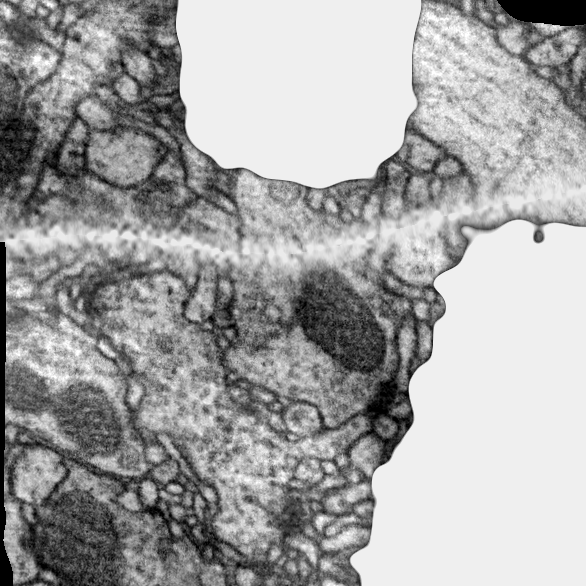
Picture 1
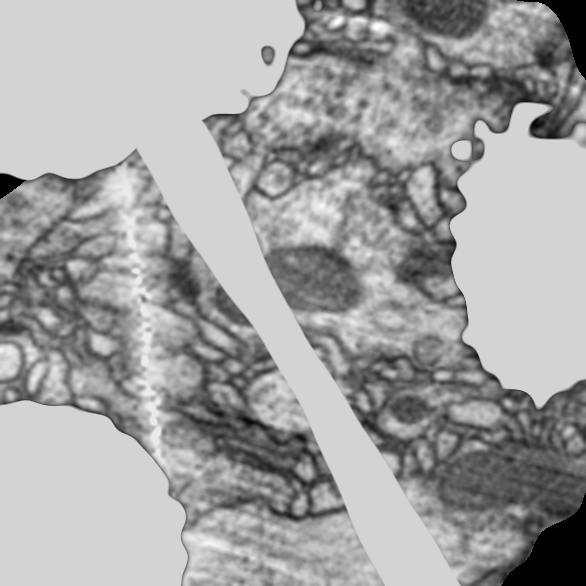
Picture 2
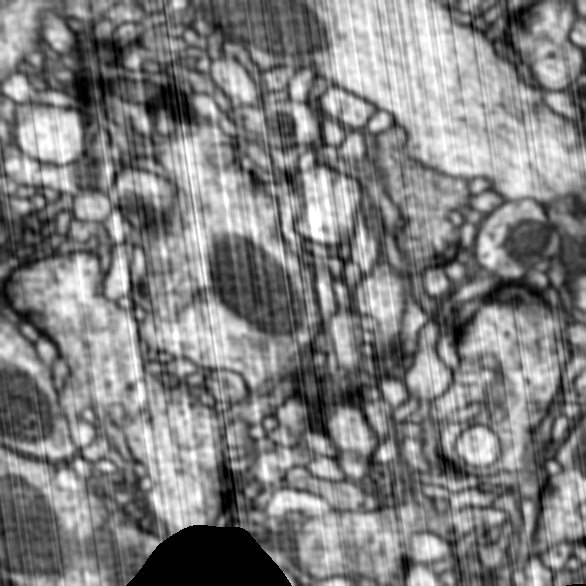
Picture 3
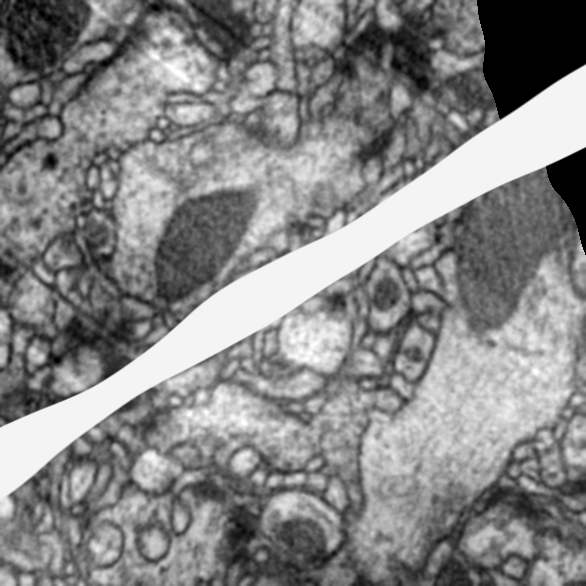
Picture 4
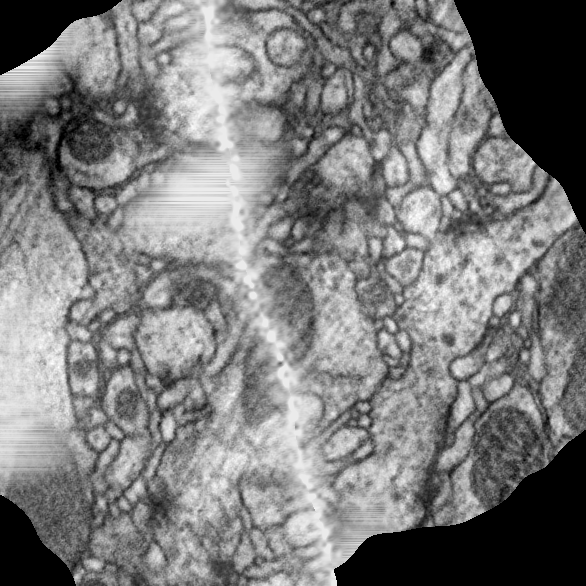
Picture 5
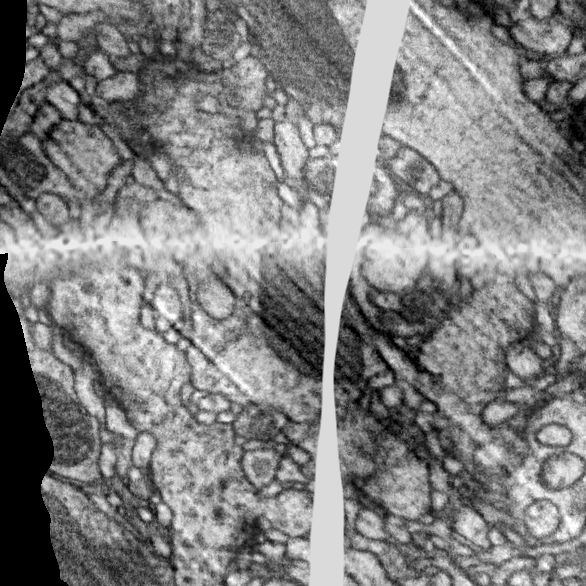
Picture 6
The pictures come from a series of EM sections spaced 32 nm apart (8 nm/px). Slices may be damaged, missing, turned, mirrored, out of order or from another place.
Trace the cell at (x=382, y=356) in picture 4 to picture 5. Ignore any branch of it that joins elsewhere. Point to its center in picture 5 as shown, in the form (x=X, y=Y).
(x=109, y=354)

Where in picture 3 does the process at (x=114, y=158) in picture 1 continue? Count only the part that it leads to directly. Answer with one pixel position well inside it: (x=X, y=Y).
(x=54, y=135)

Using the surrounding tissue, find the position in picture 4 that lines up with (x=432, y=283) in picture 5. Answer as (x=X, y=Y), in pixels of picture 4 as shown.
(x=44, y=222)

